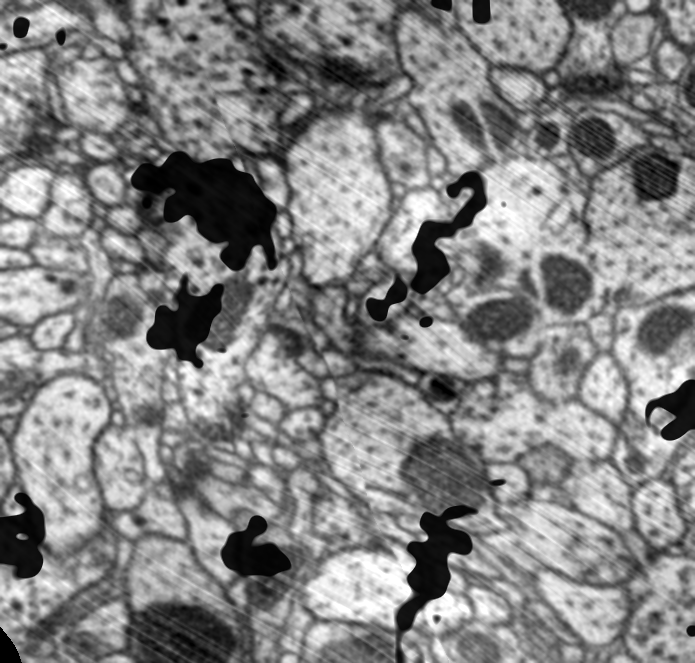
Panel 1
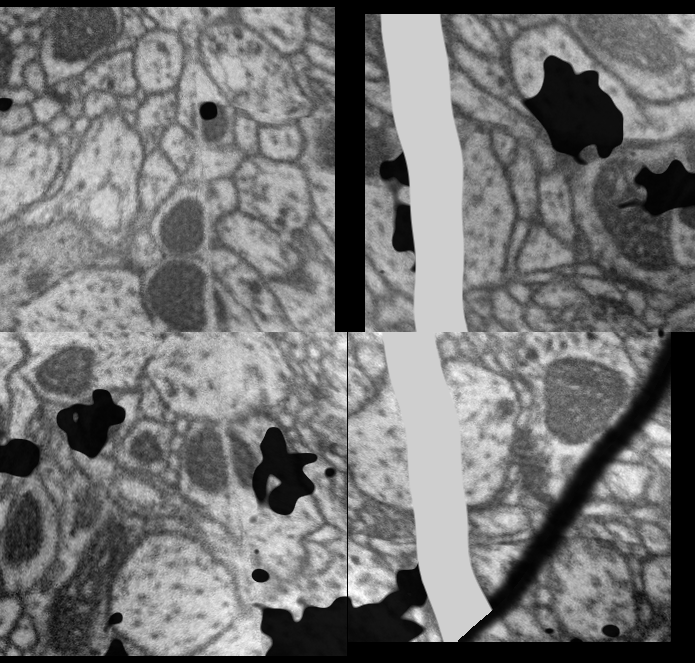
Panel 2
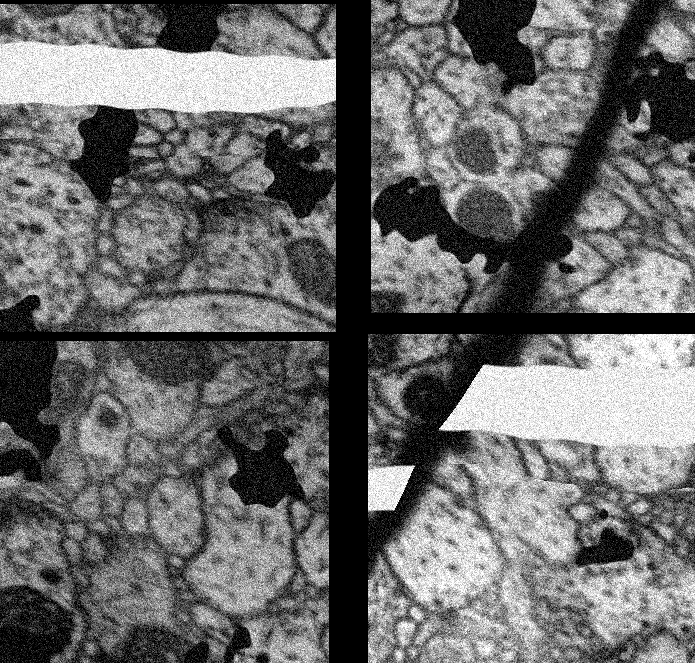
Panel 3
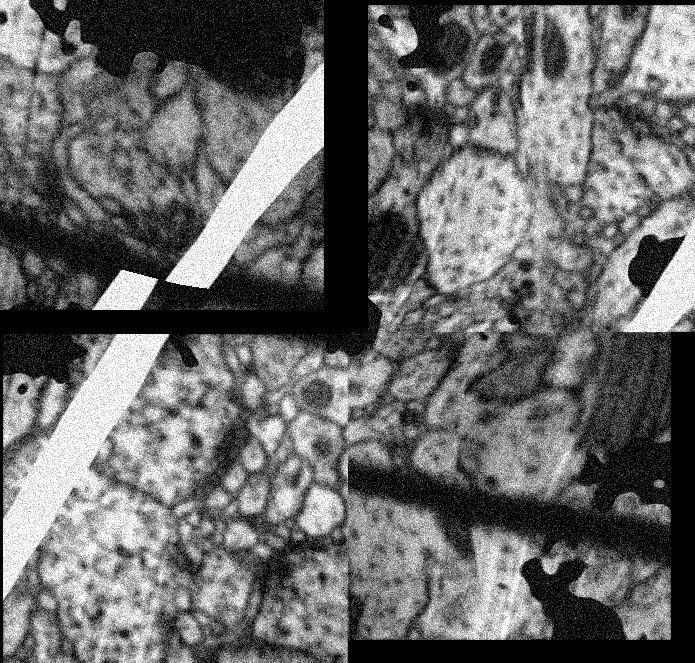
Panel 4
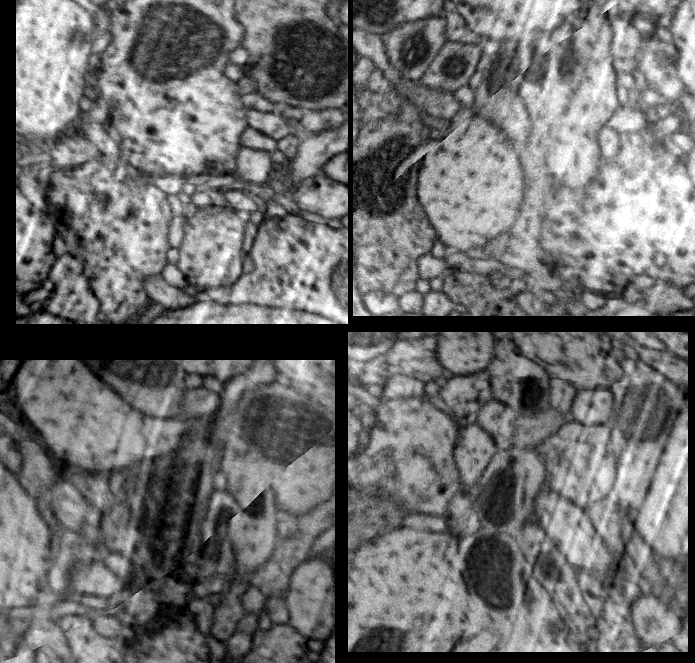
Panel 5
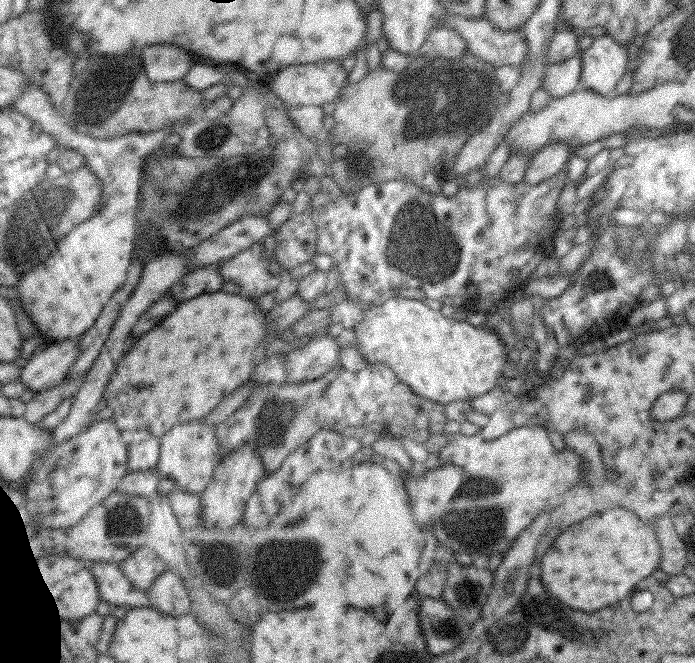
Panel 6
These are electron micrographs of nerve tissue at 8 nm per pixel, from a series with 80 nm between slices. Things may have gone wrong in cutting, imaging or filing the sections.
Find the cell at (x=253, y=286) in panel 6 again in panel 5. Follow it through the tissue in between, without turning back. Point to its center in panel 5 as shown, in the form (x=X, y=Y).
(x=93, y=578)

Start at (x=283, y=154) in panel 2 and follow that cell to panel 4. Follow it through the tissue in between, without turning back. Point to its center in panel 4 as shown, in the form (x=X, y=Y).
(x=574, y=356)

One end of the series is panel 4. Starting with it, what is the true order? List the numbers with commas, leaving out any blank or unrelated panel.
4, 1, 3, 5, 2, 6

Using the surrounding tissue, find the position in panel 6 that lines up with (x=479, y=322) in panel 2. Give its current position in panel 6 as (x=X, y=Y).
(x=300, y=336)

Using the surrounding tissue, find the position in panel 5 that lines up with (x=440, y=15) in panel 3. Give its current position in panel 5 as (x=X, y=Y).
(x=483, y=366)

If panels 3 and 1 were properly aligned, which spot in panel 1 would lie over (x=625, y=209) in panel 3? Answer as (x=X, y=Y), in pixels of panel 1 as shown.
(x=352, y=321)

